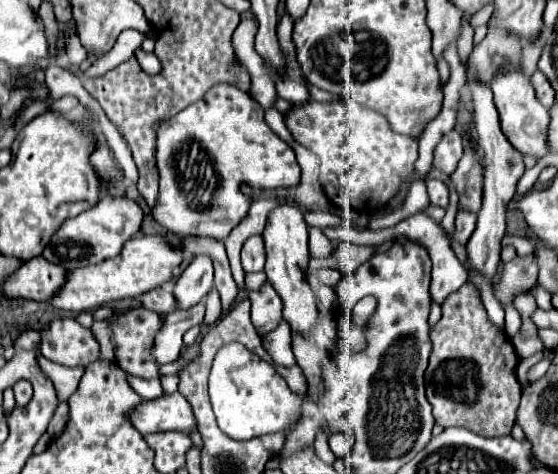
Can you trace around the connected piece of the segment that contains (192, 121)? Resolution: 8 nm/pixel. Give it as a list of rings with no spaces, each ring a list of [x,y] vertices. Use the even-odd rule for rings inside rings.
[[[215,85],[205,97],[181,113],[173,115],[173,125],[161,125],[157,135],[157,167],[161,173],[161,197],[153,217],[169,231],[179,235],[201,235],[223,241],[229,231],[247,215],[249,199],[241,193],[241,185],[255,189],[291,187],[301,181],[301,167],[295,151],[263,121],[263,107],[235,85]]]

